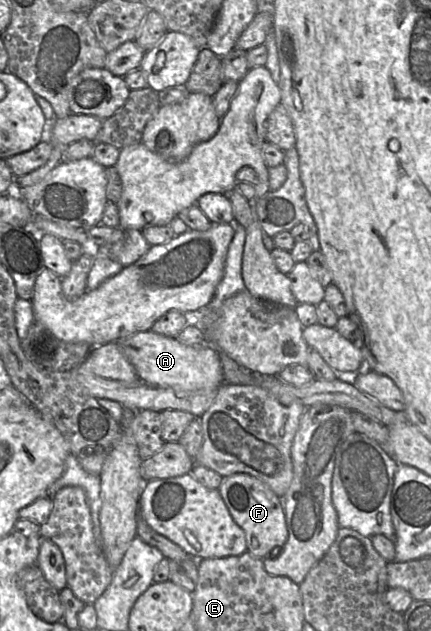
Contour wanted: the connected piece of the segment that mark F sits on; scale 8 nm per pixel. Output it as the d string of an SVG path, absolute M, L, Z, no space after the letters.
M235 473L223 477L218 488L232 518L244 530L247 552L264 559L270 557L272 548L283 547L288 538L283 499L264 482L247 473Z

